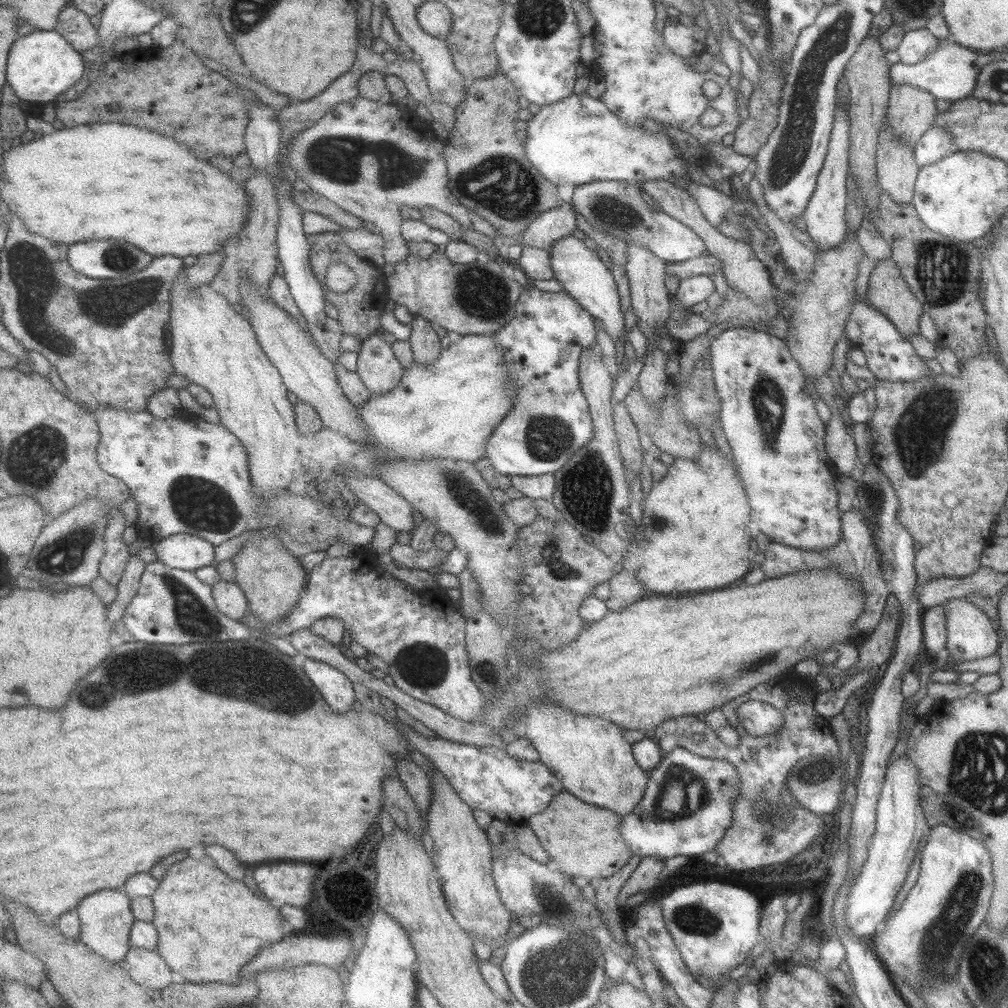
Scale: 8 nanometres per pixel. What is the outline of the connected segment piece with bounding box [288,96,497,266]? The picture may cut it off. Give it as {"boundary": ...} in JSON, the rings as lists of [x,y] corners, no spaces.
{"boundary":[[[357,96],[349,102],[341,102],[316,124],[302,130],[302,133],[294,138],[288,152],[291,164],[297,171],[297,177],[309,186],[309,192],[325,196],[347,213],[369,221],[379,228],[386,240],[384,250],[386,261],[393,266],[412,253],[402,233],[403,205],[421,210],[425,207],[438,208],[456,218],[465,228],[471,228],[491,238],[497,235],[494,227],[485,218],[467,210],[467,207],[463,206],[451,192],[445,155],[446,140],[437,136],[431,127],[432,124],[418,117],[415,110],[398,107],[395,104],[381,105],[379,101]]]}

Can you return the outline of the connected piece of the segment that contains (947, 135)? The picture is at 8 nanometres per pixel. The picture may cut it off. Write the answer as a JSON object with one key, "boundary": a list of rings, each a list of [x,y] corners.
{"boundary":[[[929,127],[915,143],[914,161],[918,168],[933,164],[955,151],[952,134],[943,127]]]}

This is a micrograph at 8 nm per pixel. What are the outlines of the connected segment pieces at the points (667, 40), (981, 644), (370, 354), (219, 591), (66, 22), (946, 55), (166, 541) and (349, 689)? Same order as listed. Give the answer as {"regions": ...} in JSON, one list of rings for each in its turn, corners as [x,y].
{"regions":[[[[668,18],[660,31],[664,45],[673,54],[689,58],[691,55],[699,55],[704,52],[704,38],[708,32],[700,29],[697,25],[684,26],[680,23],[672,25]]],[[[953,598],[944,606],[946,612],[945,659],[950,664],[977,660],[995,654],[1000,643],[999,634],[990,618],[969,600]]],[[[379,330],[374,336],[371,336],[364,342],[363,349],[358,355],[358,374],[361,376],[363,383],[369,387],[374,395],[389,394],[401,385],[405,377],[405,368],[396,357],[392,344],[383,340],[383,330]]],[[[217,582],[213,594],[218,609],[233,620],[242,622],[242,618],[251,612],[249,599],[239,583]]],[[[73,3],[62,10],[55,27],[79,52],[87,52],[100,42],[99,28],[91,24],[91,18]]],[[[941,38],[938,47],[925,60],[915,64],[903,64],[901,61],[890,64],[887,76],[890,84],[908,84],[916,86],[932,94],[934,98],[942,98],[955,102],[970,96],[970,90],[975,86],[977,73],[987,64],[991,57],[987,54],[979,54],[973,49],[965,48],[950,38]]],[[[175,534],[154,542],[159,561],[176,569],[196,571],[215,564],[215,545],[194,534]]],[[[306,657],[301,659],[307,676],[311,678],[320,693],[336,712],[350,712],[357,703],[353,681],[347,673],[321,660]]]]}

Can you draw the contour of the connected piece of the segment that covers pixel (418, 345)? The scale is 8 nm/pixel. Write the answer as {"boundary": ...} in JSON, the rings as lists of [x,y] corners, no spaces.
{"boundary":[[[413,316],[412,338],[410,340],[414,359],[417,365],[427,366],[437,363],[440,354],[445,350],[441,346],[441,336],[431,326],[431,321]]]}

